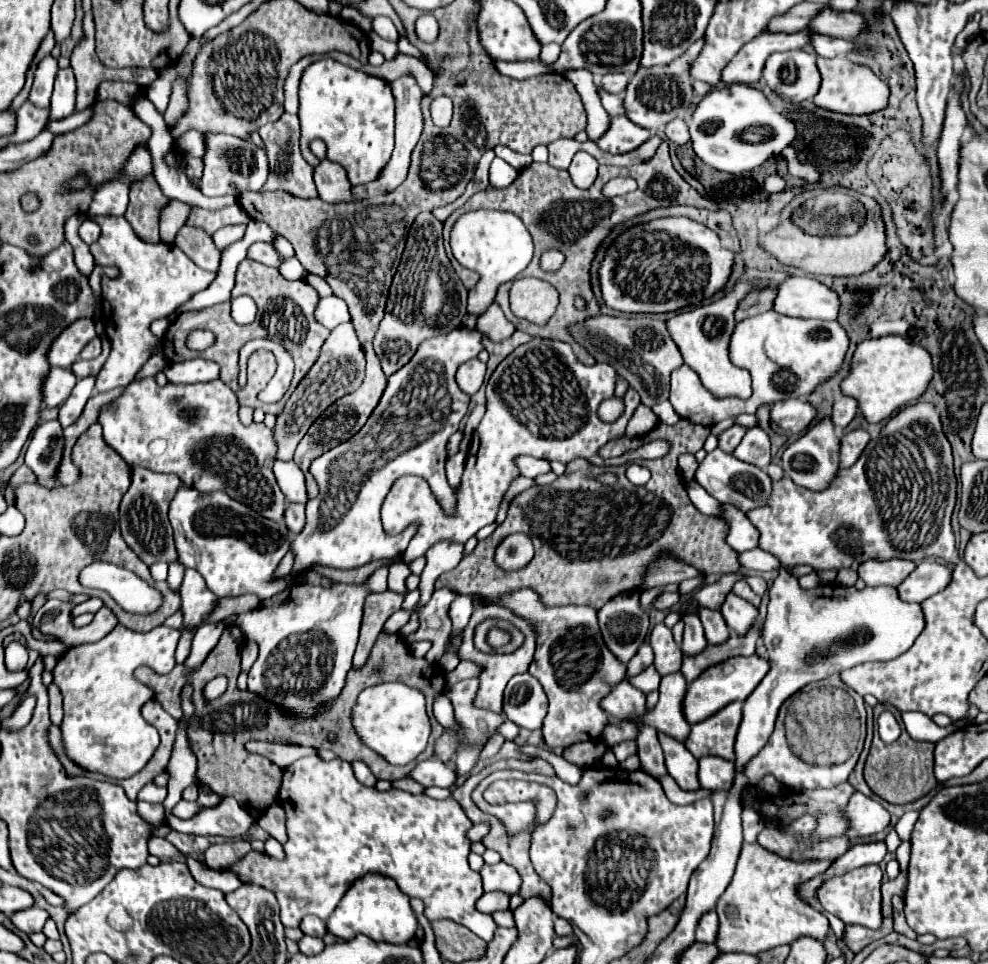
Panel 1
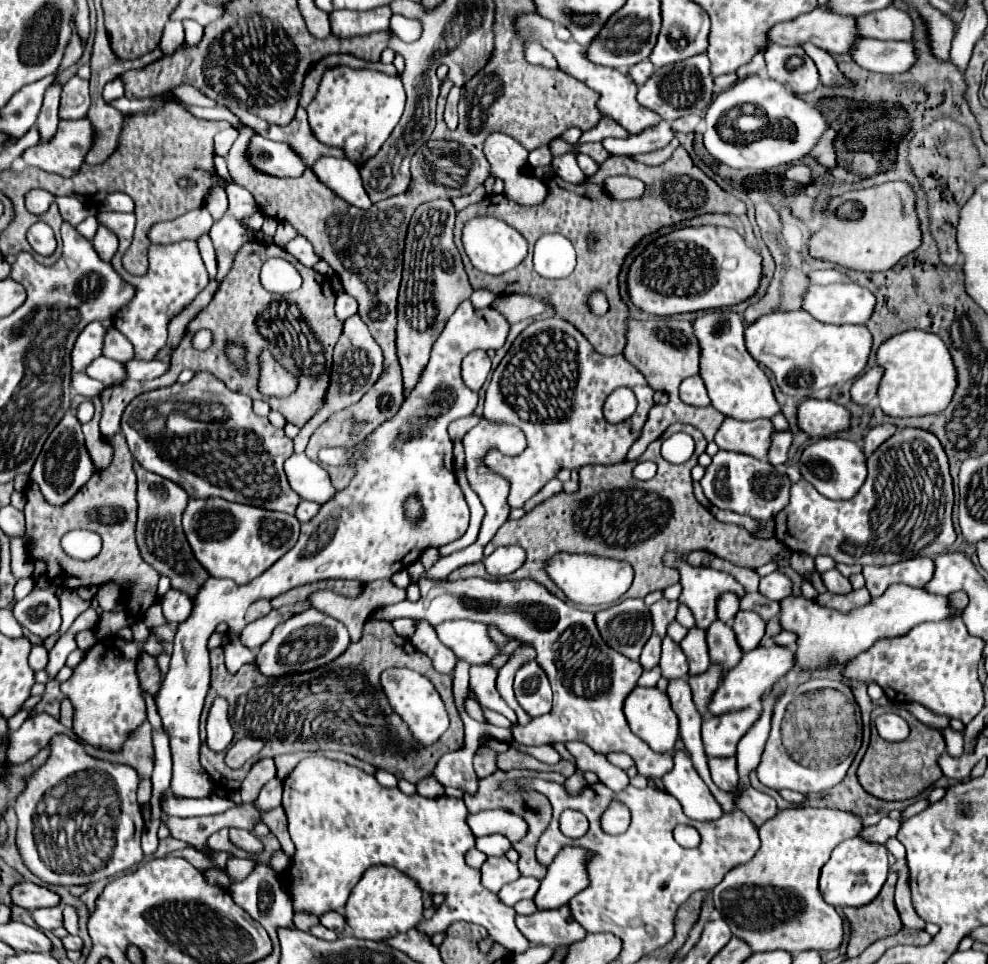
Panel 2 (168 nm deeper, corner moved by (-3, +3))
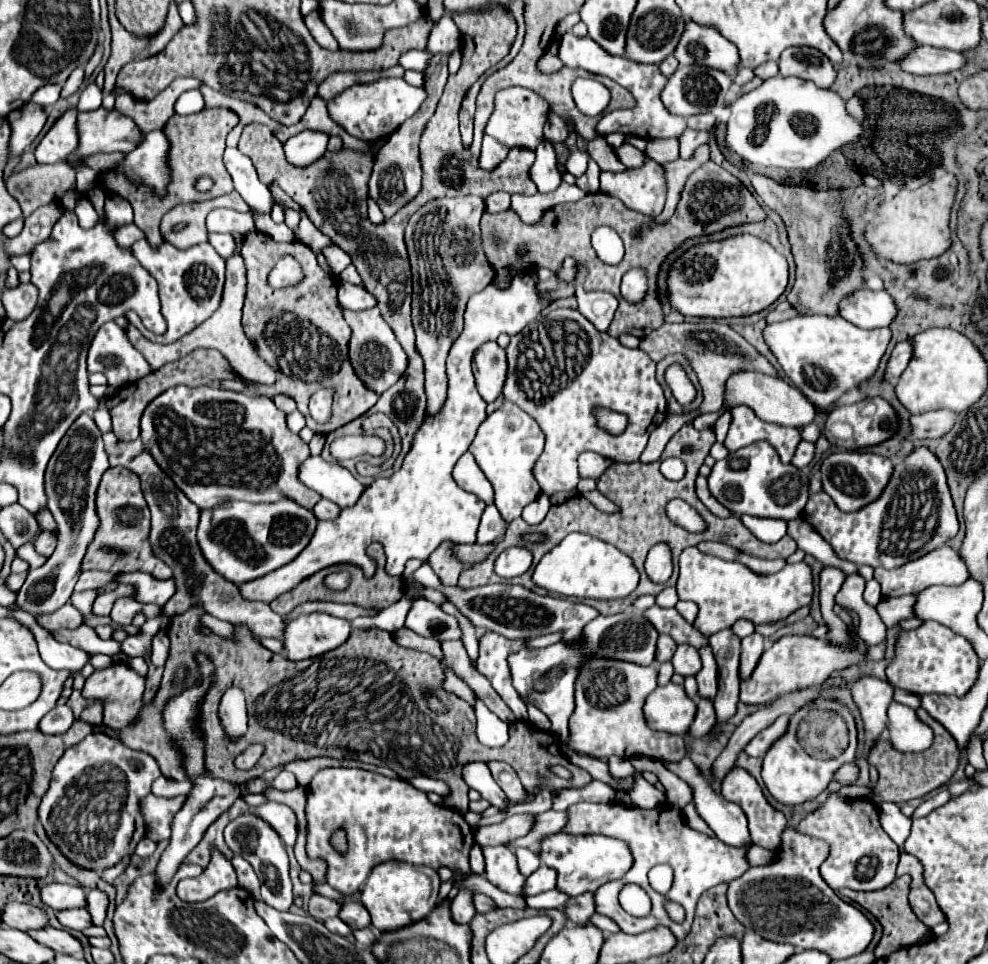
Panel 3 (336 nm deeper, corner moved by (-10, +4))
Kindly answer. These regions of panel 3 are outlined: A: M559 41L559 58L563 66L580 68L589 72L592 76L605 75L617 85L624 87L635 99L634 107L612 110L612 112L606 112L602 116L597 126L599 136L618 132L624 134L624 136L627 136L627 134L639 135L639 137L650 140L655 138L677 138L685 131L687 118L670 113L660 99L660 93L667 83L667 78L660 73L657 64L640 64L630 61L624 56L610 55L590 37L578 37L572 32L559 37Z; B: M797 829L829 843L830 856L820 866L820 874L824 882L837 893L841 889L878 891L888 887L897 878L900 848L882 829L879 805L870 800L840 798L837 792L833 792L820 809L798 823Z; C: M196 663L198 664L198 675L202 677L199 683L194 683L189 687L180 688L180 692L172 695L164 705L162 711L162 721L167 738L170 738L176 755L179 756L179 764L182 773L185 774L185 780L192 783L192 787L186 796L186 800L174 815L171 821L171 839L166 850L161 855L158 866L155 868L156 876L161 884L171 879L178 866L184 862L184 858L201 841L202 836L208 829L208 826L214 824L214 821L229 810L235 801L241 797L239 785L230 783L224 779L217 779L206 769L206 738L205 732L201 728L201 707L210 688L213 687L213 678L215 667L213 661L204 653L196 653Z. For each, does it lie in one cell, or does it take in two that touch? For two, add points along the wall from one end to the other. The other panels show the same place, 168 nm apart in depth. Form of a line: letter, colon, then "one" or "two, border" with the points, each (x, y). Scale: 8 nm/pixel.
A: one
B: one
C: one

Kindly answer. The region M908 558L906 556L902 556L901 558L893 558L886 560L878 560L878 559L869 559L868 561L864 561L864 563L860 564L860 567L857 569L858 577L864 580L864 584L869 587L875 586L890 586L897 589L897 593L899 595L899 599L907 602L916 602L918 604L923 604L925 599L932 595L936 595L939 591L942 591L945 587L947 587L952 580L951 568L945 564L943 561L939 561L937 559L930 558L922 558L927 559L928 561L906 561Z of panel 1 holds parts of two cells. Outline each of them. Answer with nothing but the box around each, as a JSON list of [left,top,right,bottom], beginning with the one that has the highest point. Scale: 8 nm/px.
[[858,556,916,587],[895,558,952,605]]

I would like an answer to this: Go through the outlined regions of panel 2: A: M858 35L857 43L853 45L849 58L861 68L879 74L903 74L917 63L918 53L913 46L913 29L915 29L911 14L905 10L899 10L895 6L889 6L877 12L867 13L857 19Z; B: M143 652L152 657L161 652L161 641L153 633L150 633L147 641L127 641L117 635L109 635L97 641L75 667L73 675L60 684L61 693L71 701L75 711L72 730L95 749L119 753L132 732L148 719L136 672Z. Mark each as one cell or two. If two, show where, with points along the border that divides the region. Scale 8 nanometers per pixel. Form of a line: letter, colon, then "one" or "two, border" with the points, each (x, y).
A: two, border (860, 37), (907, 40), (911, 42)
B: one

